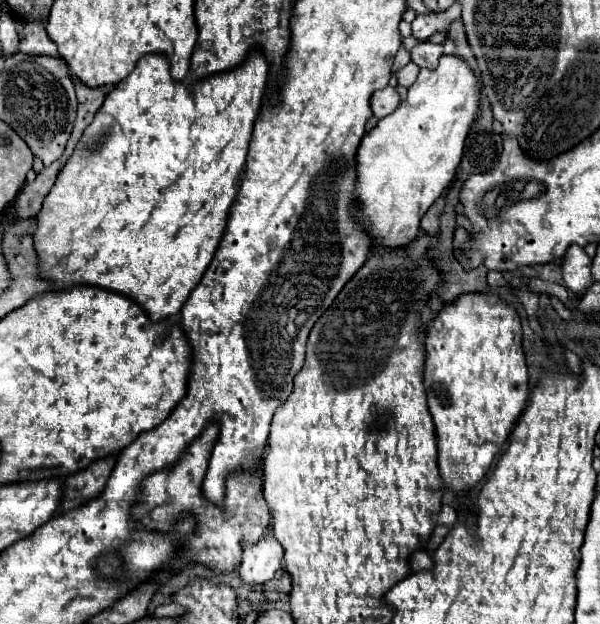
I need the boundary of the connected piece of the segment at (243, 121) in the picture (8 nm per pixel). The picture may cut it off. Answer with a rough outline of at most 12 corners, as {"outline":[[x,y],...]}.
{"outline":[[144,55],[34,231],[52,291],[176,315],[208,269],[268,63]]}

